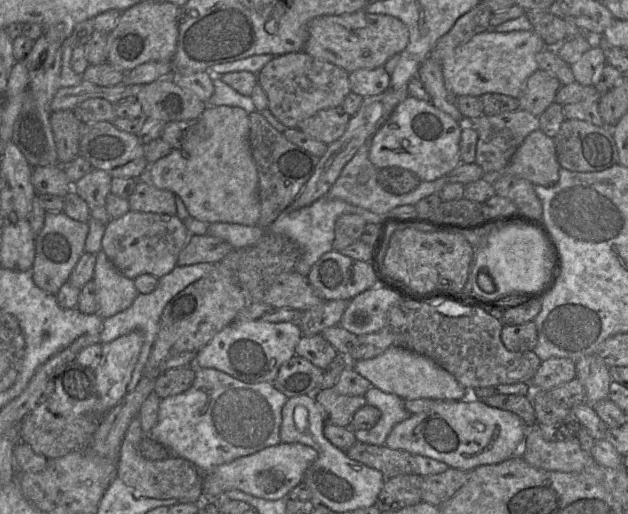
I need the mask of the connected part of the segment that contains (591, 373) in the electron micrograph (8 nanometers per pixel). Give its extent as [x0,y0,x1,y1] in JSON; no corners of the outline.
[575,355,612,405]

